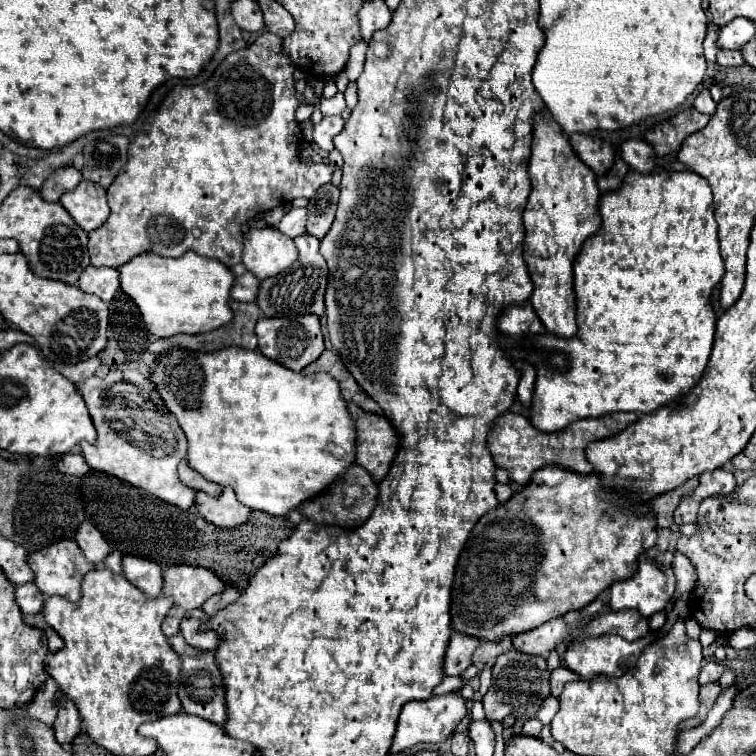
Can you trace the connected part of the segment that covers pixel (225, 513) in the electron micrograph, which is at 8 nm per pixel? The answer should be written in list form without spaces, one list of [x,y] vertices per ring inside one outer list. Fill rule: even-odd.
[[[226,486],[218,498],[198,492],[196,504],[198,504],[200,514],[218,528],[236,528],[242,522],[246,522],[252,512],[248,506],[238,502],[238,498],[236,498],[234,490],[230,490],[230,486]]]

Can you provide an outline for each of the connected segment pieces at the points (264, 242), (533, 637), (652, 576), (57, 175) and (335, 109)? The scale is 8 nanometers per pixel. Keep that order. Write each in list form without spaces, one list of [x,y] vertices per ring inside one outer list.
[[[274,226],[254,228],[244,236],[242,262],[258,280],[272,278],[290,268],[298,258],[294,240]]]
[[[554,618],[554,622],[546,622],[534,630],[516,634],[514,648],[522,650],[526,654],[548,656],[550,650],[554,650],[566,642],[568,634],[570,634],[570,628],[564,622],[564,618]]]
[[[640,556],[636,574],[626,582],[610,586],[610,606],[612,610],[636,608],[642,616],[650,618],[666,608],[666,604],[674,598],[674,592],[674,570],[648,556]]]
[[[62,166],[58,168],[54,174],[48,176],[48,180],[44,182],[40,194],[44,200],[48,202],[58,202],[58,198],[70,190],[74,190],[78,186],[78,182],[82,180],[80,170],[76,170],[74,166]]]
[[[338,92],[334,98],[330,100],[322,100],[322,114],[342,114],[342,110],[346,108],[346,100],[344,100],[344,94]]]

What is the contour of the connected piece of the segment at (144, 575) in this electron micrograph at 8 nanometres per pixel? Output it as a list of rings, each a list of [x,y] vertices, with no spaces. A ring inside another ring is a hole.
[[[124,556],[122,566],[128,582],[132,582],[146,596],[154,598],[162,594],[162,570],[158,564],[136,556]]]

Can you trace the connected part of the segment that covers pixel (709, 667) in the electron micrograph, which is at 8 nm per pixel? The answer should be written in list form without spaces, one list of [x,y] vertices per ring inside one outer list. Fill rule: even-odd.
[[[706,662],[706,666],[700,670],[700,684],[708,684],[708,682],[714,682],[718,680],[722,674],[722,664],[720,662]]]

